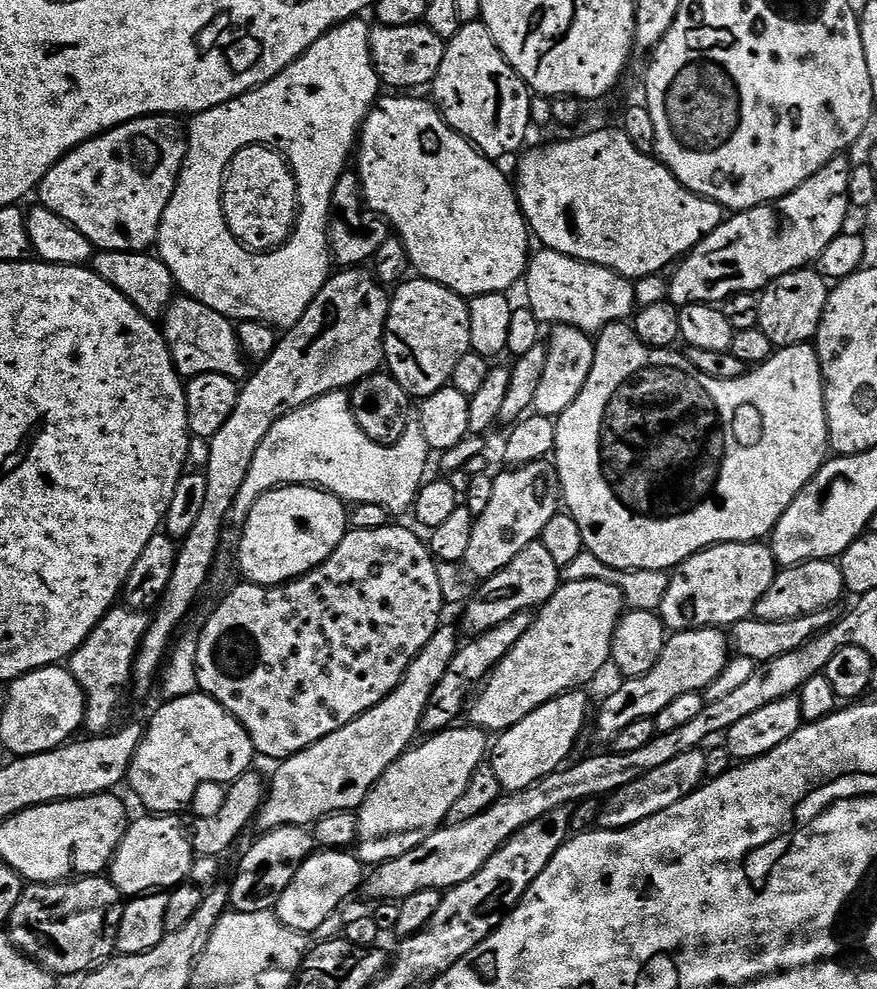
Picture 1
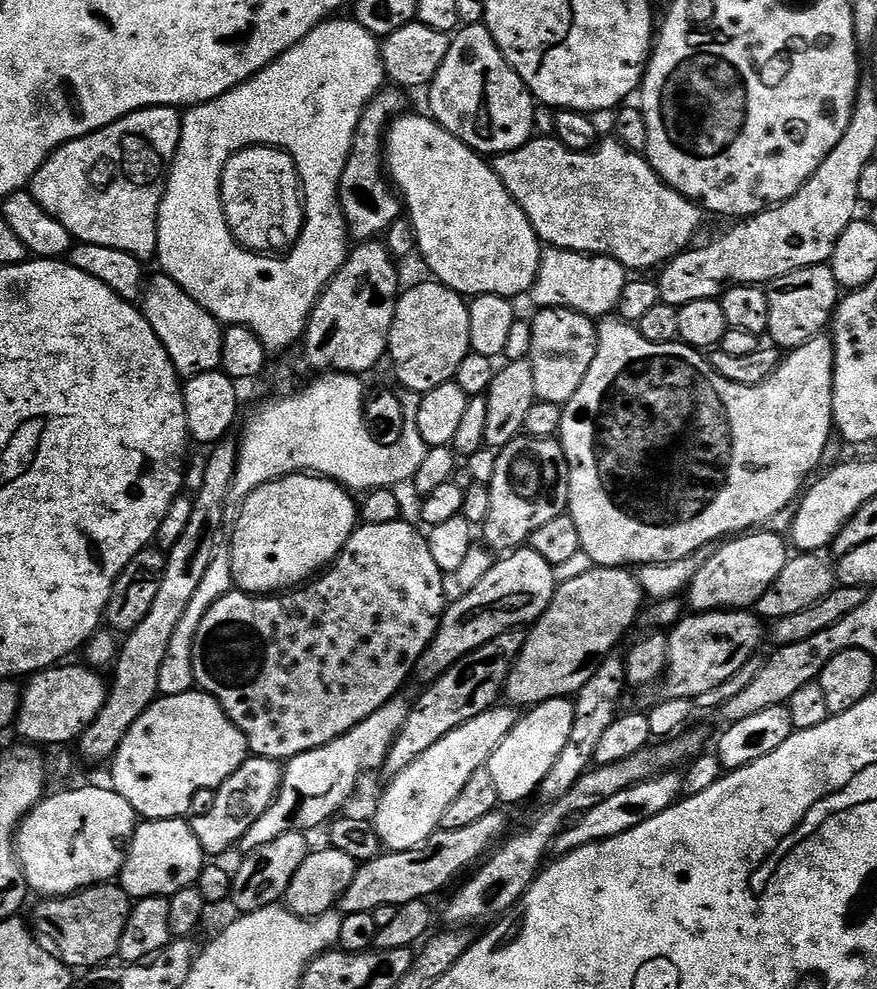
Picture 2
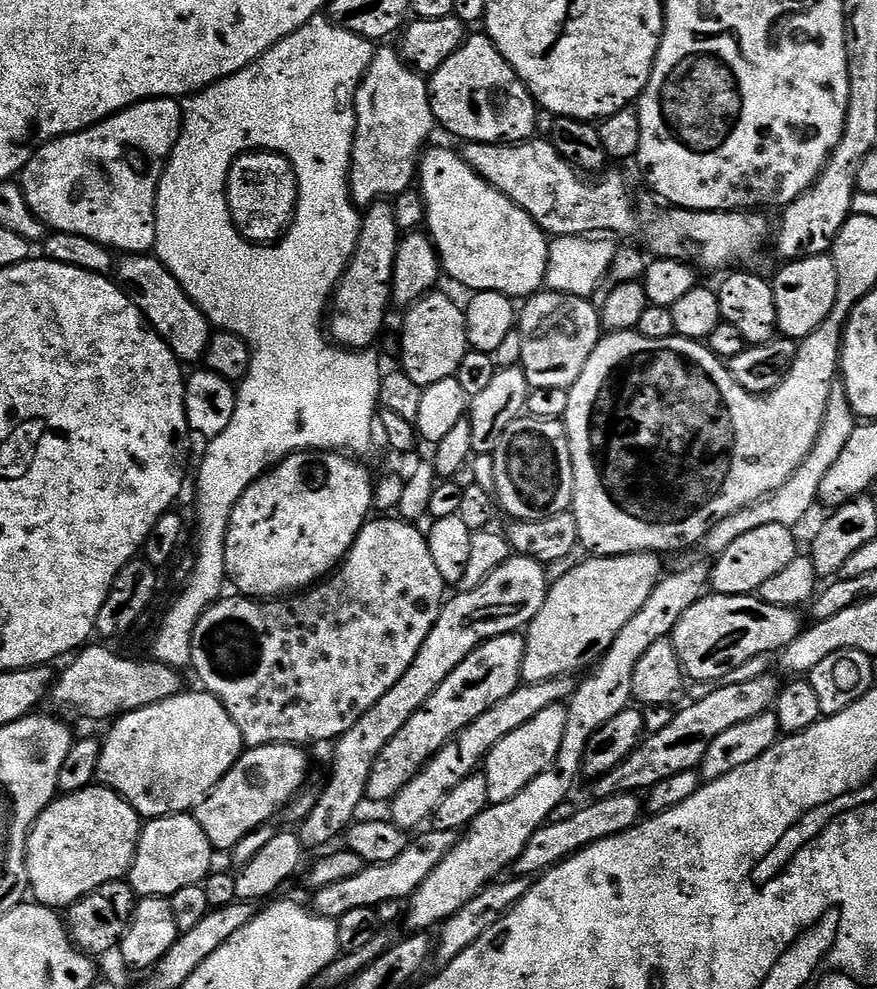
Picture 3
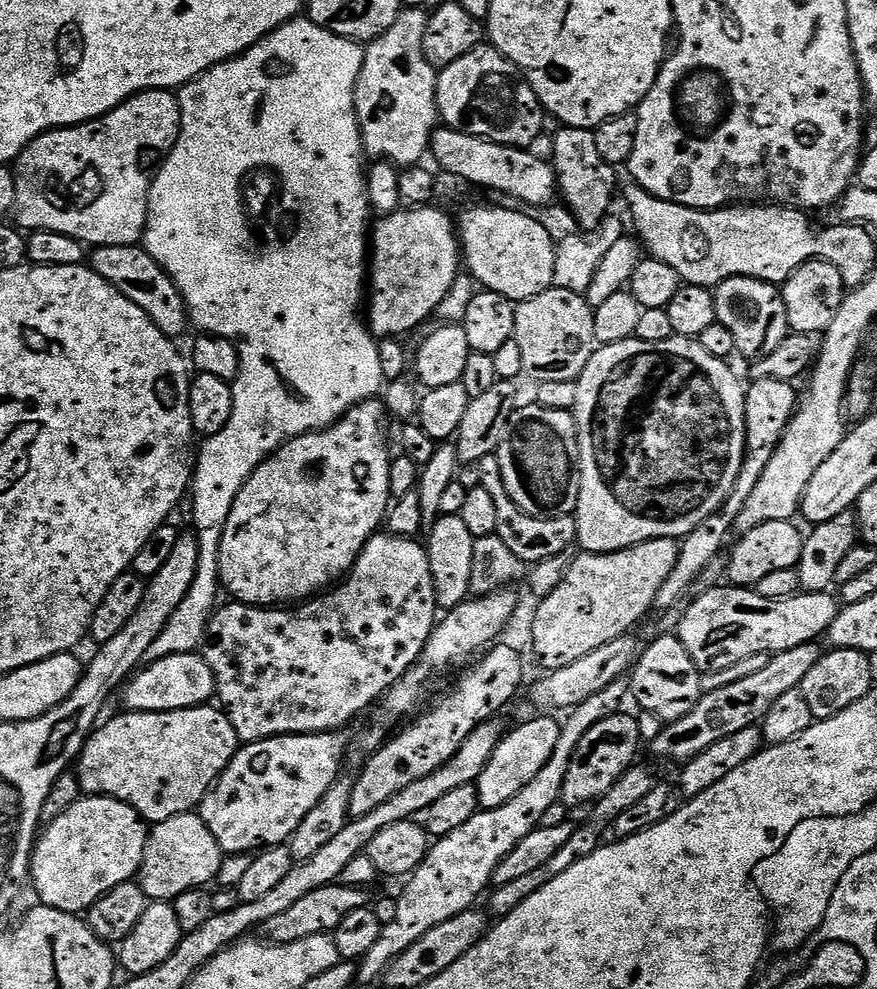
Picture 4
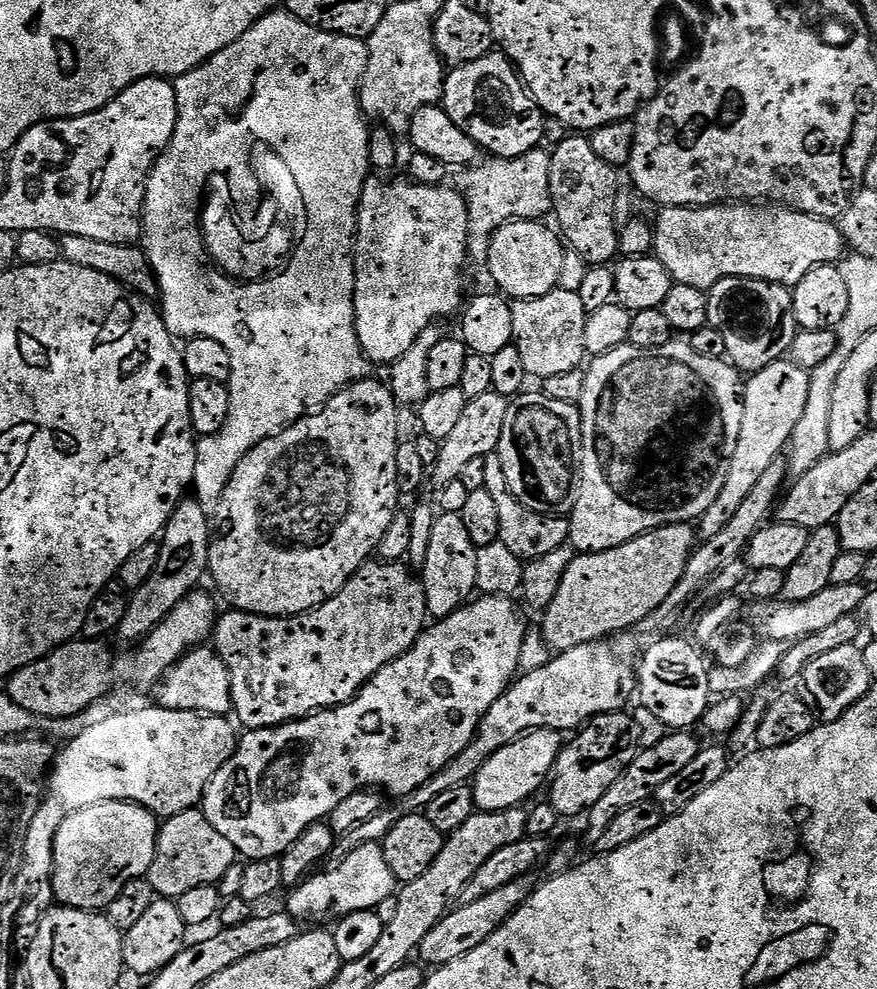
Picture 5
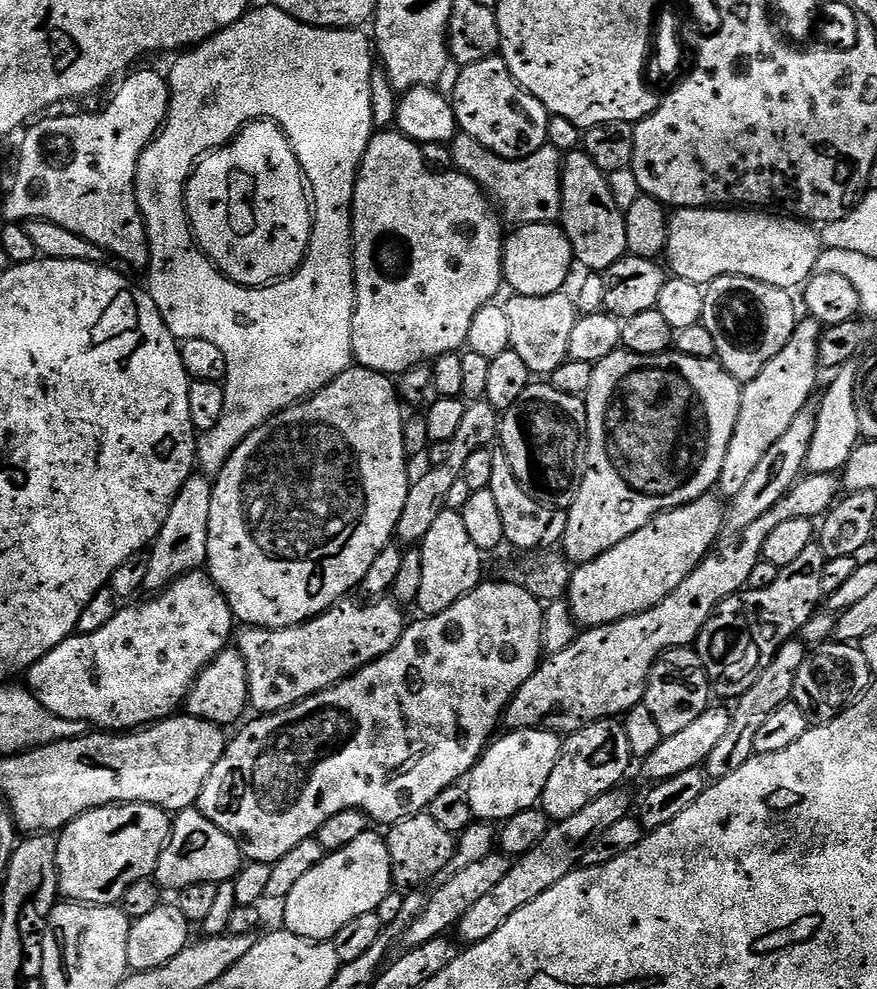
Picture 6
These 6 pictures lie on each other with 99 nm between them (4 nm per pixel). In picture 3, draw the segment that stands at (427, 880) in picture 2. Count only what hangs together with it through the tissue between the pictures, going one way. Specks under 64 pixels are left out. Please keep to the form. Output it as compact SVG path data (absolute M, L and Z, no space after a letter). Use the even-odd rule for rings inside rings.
M435 830L421 831L420 837L415 837L414 842L409 843L406 850L402 850L402 854L398 854L398 858L394 858L394 862L386 862L385 864L370 864L364 867L358 874L354 874L354 878L346 878L342 882L334 882L319 887L316 897L313 898L311 907L316 915L325 916L328 920L340 920L342 914L347 914L350 910L362 910L363 908L376 908L380 902L389 901L390 899L398 899L401 902L407 901L418 890L418 886L422 886L422 882L426 882L426 878L430 878L430 872L444 858L446 854L450 854L450 850L456 844L458 839L457 833L454 832L438 832Z

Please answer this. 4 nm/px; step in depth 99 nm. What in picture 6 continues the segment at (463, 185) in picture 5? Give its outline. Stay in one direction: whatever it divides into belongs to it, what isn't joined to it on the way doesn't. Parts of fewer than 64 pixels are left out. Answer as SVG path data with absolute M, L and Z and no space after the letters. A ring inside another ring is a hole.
M457 131L450 147L453 165L470 178L474 178L474 182L479 184L485 193L496 192L499 211L503 219L508 219L512 226L556 224L559 221L562 206L562 154L556 148L539 148L533 156L527 156L524 160L504 160L483 148L477 140L471 140L462 131Z

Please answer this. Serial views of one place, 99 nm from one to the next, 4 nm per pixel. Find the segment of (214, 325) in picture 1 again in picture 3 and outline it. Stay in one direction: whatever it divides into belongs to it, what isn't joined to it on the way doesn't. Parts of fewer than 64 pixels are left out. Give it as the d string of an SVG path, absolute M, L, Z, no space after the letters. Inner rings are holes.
M128 254L121 260L124 261L121 264L119 261L114 268L116 283L134 302L134 306L138 306L138 310L147 316L148 324L160 335L162 342L166 342L166 346L170 346L170 350L177 360L185 365L192 364L195 360L197 362L203 361L204 355L208 352L214 329L202 314L202 310L198 310L196 303L186 294L186 290L182 290L178 278L174 278L174 274L170 274L170 270L166 270L163 262L156 259L155 255L152 254Z

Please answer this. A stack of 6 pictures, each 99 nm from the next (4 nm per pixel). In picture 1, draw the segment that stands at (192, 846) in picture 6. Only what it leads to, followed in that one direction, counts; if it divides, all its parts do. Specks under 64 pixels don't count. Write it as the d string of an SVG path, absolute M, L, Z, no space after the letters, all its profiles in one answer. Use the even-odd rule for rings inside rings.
M148 814L145 820L133 819L128 825L128 833L116 851L116 857L110 865L110 879L124 898L135 898L150 892L171 890L185 883L192 874L194 853L192 842L187 831L180 829L180 824L172 814Z

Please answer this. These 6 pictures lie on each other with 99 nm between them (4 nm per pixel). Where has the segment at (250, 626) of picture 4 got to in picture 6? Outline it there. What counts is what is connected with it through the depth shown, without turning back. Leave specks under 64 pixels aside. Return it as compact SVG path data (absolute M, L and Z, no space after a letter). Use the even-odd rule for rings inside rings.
M345 598L340 601L338 604L333 604L331 608L326 609L324 612L321 612L319 616L314 616L312 619L307 620L306 622L302 622L298 626L290 626L289 628L249 628L247 626L241 627L239 631L235 633L234 636L234 647L237 648L237 650L240 651L242 654L242 658L246 662L246 674L248 675L248 702L249 705L253 709L257 708L255 711L260 714L267 714L270 712L281 712L282 710L286 710L290 706L294 706L298 702L302 702L306 698L310 698L314 694L318 694L322 690L326 690L327 688L334 688L338 682L342 682L344 679L347 678L347 676L353 676L353 674L356 673L357 670L359 670L362 666L366 666L370 662L374 662L378 658L382 658L382 654L390 654L390 650L394 650L394 646L398 646L398 642L402 638L402 634L404 633L404 629L406 627L406 619L404 620L404 612L405 609L401 607L401 605L397 604L395 599L392 598L376 598L373 599L371 602L364 602L368 604L359 604L358 601L352 600L353 598Z

